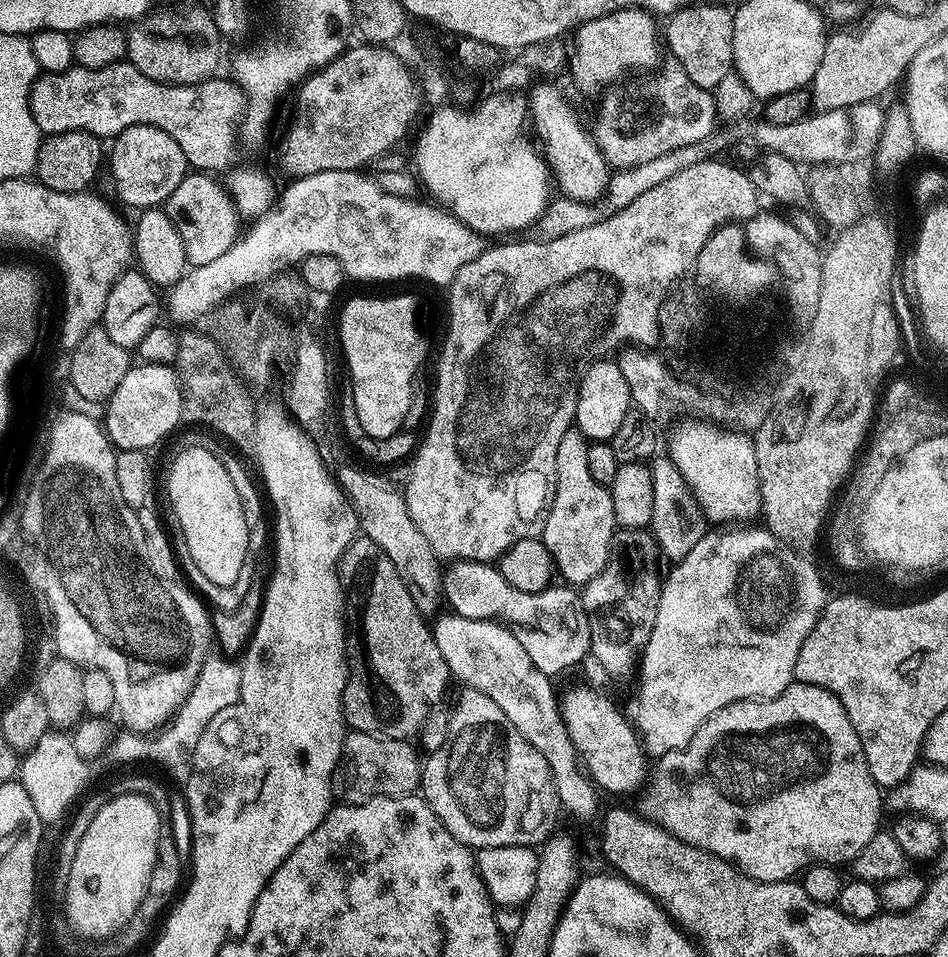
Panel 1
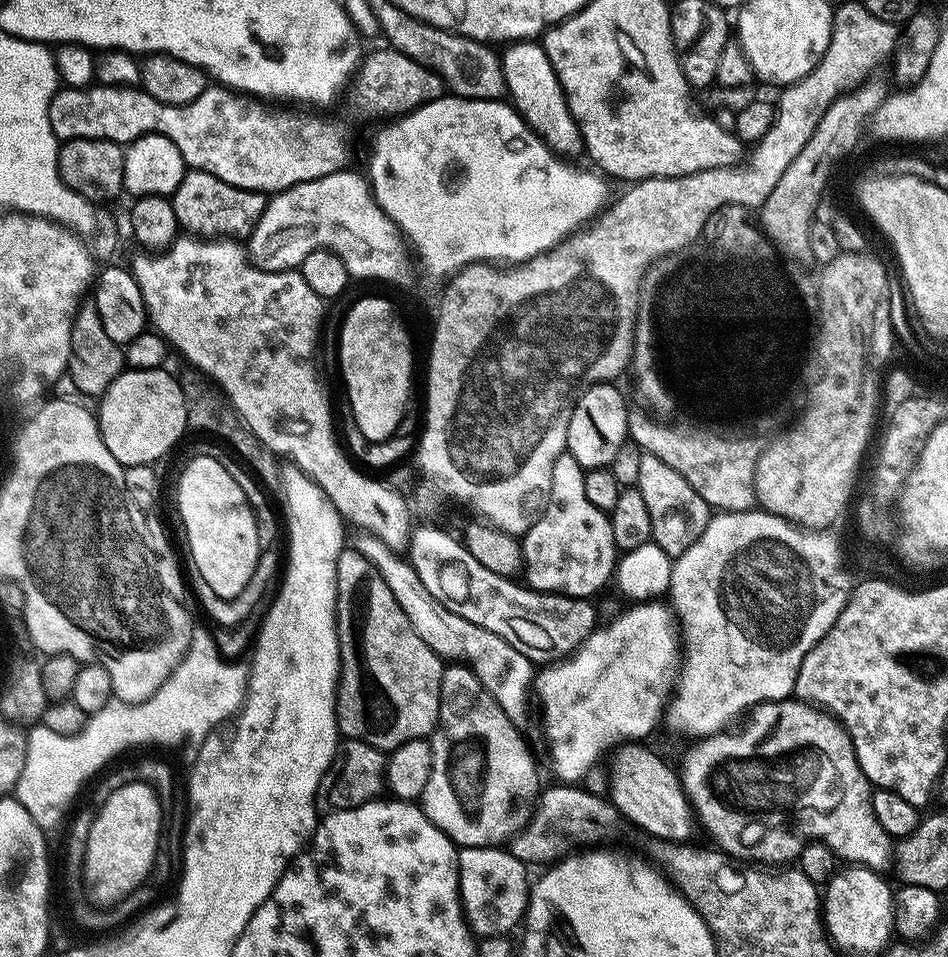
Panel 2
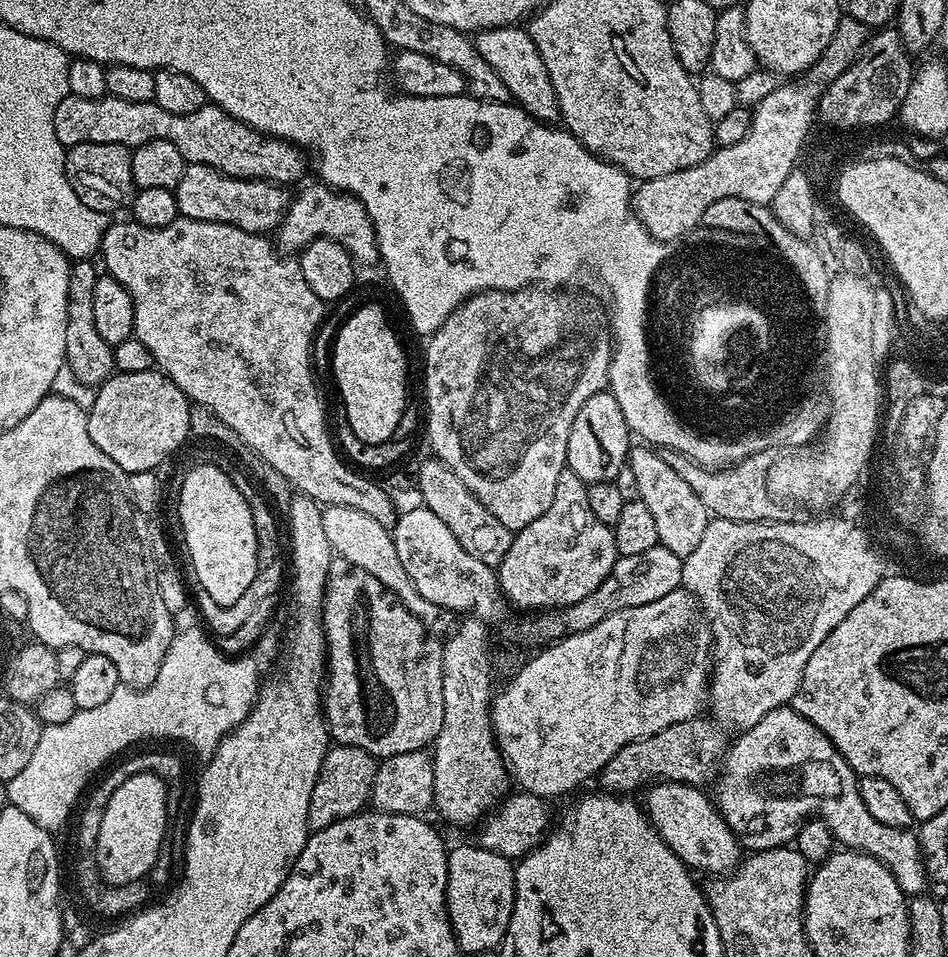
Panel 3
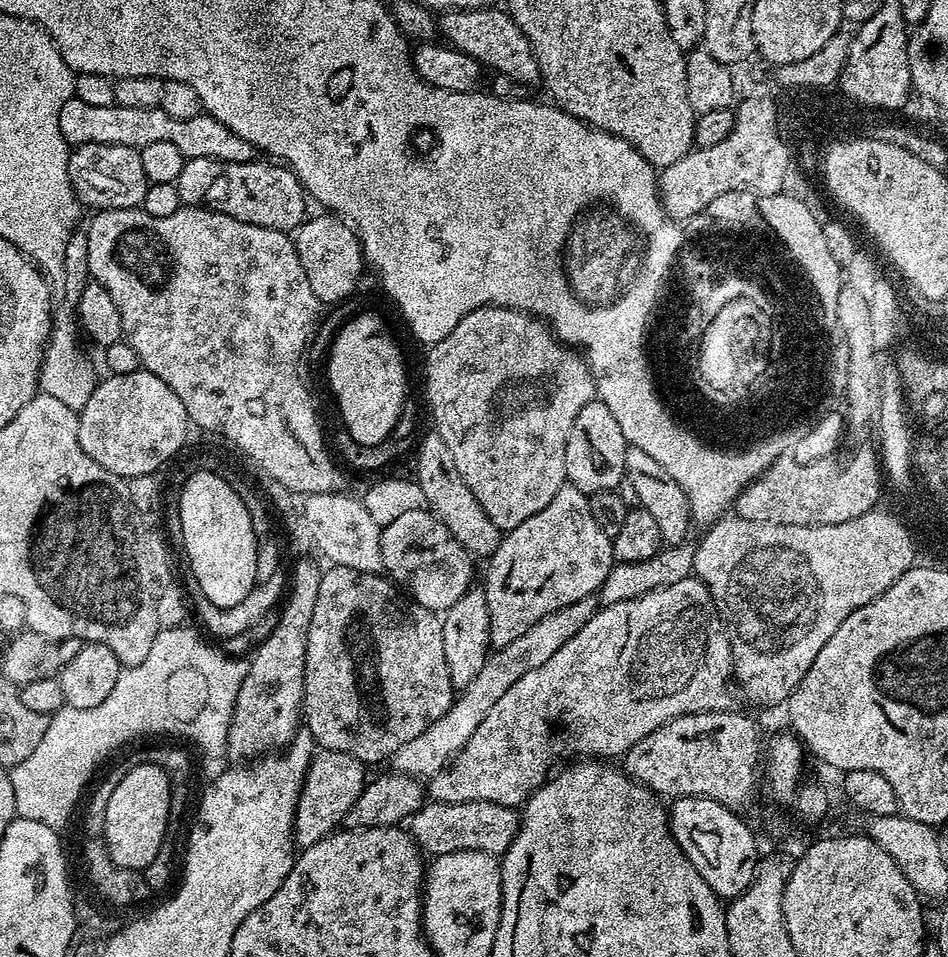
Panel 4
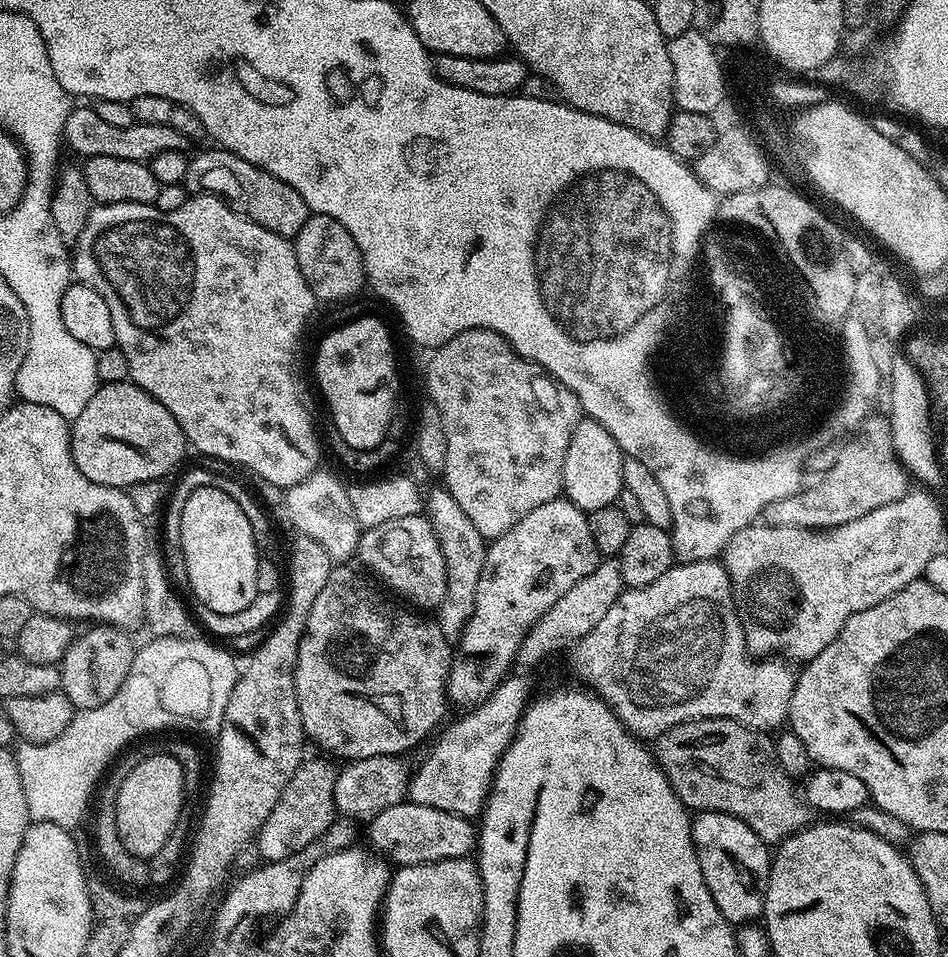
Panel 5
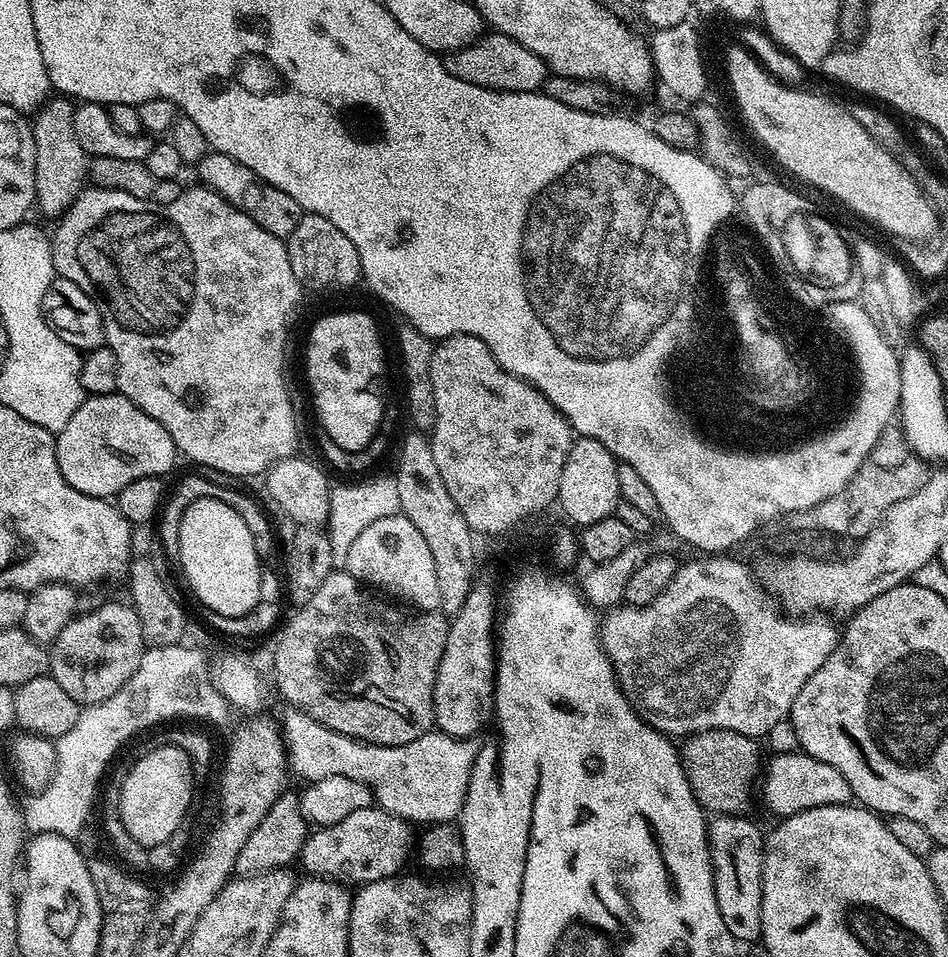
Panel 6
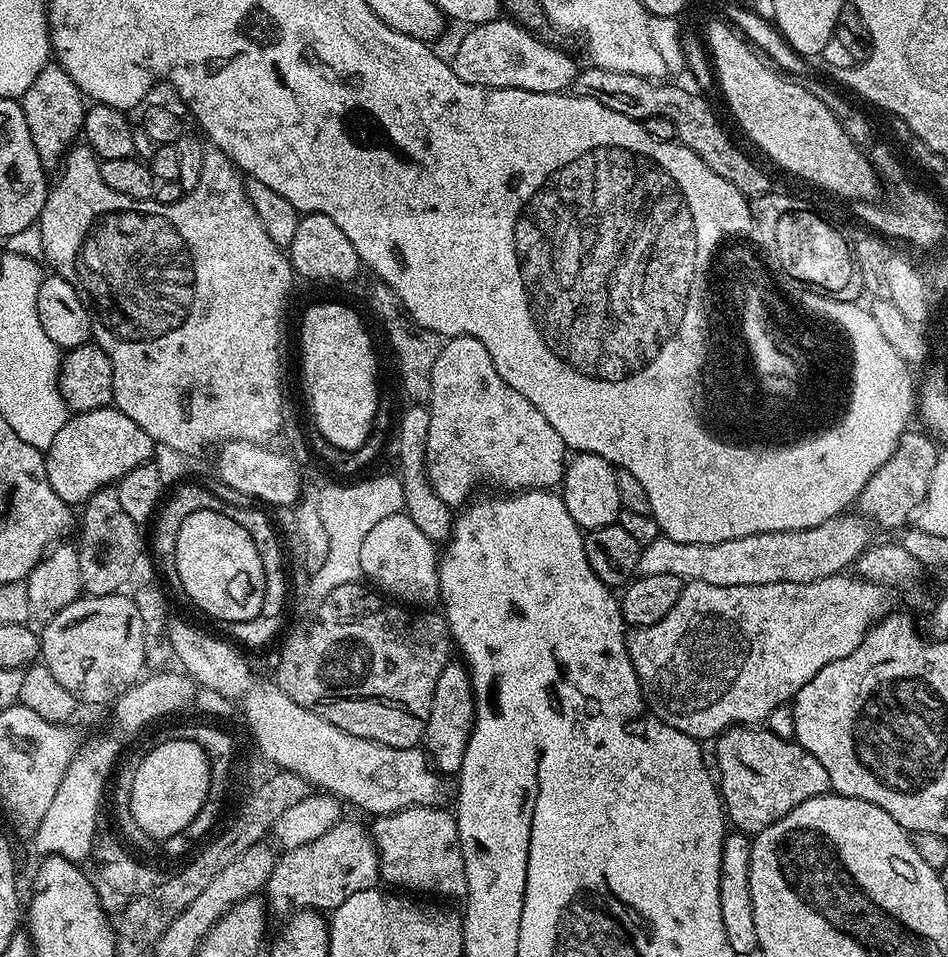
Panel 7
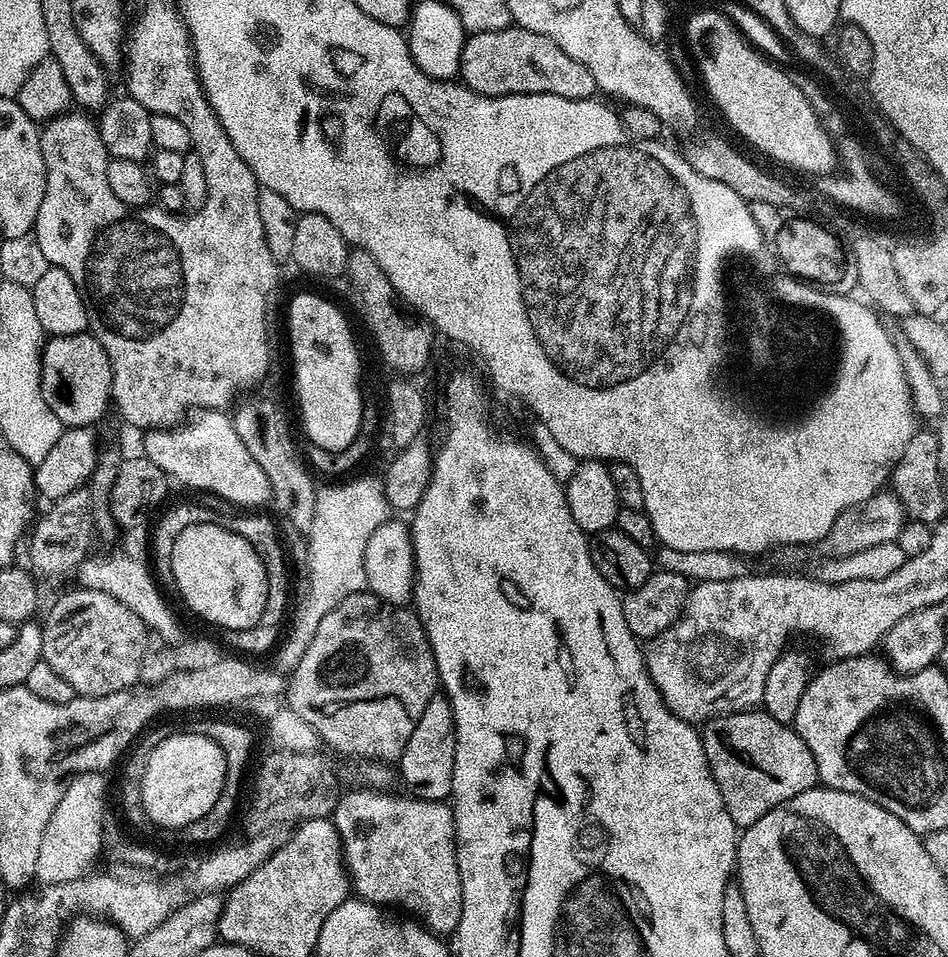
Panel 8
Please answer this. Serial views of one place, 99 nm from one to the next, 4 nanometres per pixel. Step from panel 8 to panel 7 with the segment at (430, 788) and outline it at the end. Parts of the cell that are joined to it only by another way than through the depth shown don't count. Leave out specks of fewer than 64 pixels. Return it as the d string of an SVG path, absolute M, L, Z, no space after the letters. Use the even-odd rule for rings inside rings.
M450 662L442 674L438 674L422 741L423 751L435 771L441 774L459 773L475 720L476 698L472 694L472 680L468 677L467 667L460 662Z

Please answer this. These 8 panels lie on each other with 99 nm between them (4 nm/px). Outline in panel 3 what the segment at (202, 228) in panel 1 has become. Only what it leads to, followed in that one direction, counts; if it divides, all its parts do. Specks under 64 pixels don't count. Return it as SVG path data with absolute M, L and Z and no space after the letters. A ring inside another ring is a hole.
M188 164L174 191L183 219L229 224L238 230L257 234L268 234L279 228L290 203L289 193L284 193L287 191L271 180L227 176L225 172L205 164Z

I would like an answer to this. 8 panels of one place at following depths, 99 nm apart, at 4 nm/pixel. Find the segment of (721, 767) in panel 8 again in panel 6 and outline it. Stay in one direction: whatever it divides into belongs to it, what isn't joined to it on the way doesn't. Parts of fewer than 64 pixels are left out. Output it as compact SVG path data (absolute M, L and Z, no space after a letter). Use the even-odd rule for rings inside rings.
M803 750L778 752L771 758L773 760L769 764L767 761L766 767L763 769L762 783L759 785L758 792L759 795L760 792L764 795L765 806L776 815L776 818L793 816L796 812L814 810L818 806L842 806L853 803L854 797L850 790L850 782L846 782L846 778L842 778L842 773L834 770L834 766L830 766L830 762L822 762Z

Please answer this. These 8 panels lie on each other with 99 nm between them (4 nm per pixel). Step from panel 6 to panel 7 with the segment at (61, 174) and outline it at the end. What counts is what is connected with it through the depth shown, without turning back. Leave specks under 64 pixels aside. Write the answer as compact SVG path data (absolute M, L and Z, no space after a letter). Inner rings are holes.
M49 62L44 65L38 78L30 82L30 90L26 90L24 96L18 100L22 114L26 118L26 127L30 129L30 138L34 138L34 150L38 150L38 158L46 170L56 170L63 165L64 158L68 154L69 148L77 143L84 127L84 113L86 111L86 97L77 84L66 74L62 65Z

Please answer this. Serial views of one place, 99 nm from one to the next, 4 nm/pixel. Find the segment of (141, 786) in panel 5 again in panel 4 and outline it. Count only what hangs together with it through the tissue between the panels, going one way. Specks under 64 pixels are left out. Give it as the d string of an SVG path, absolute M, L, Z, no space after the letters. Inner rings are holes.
M151 763L130 770L115 787L104 807L102 835L106 855L119 868L147 870L154 862L159 847L169 835L170 798L169 773Z

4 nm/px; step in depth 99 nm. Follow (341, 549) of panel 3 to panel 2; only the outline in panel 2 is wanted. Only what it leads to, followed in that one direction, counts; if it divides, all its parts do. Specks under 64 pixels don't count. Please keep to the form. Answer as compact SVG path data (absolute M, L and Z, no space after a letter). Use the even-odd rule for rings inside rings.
M365 535L363 539L364 541L358 544L359 551L371 561L371 565L393 590L394 596L399 597L399 603L403 604L406 618L410 618L410 626L414 626L418 638L422 638L422 642L426 642L426 646L430 646L430 650L434 650L445 661L463 662L476 675L478 682L482 682L482 686L491 694L494 702L498 702L498 706L502 706L502 710L508 715L510 722L517 726L524 726L528 720L528 691L530 694L534 688L532 661L527 660L519 650L510 646L510 642L506 642L498 634L494 634L482 626L474 626L474 622L466 622L466 618L446 610L446 606L442 606L442 602L438 602L438 598L434 598L434 594L430 594L430 590L426 590L426 586L422 586L422 578L418 578L418 574L407 559L390 551L386 545L373 536Z

